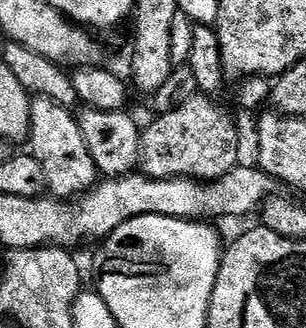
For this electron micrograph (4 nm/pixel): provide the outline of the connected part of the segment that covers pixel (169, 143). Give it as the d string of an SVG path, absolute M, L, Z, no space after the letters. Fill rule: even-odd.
M202 93L179 108L155 117L143 131L142 174L150 179L197 179L214 181L240 166L239 131L223 107Z

